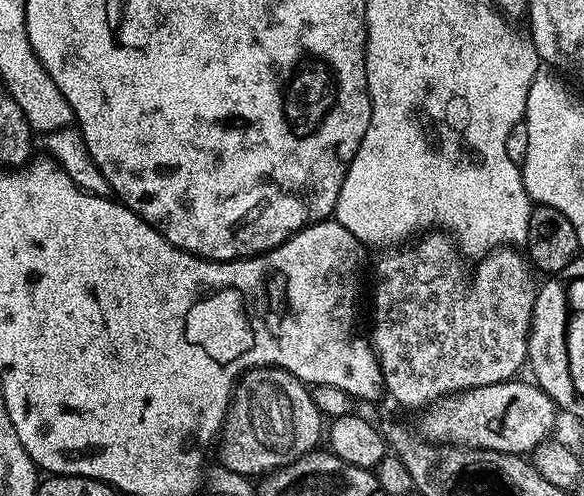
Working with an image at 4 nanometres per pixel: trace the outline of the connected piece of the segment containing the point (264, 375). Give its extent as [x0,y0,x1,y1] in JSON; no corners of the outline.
[220,367,324,477]

